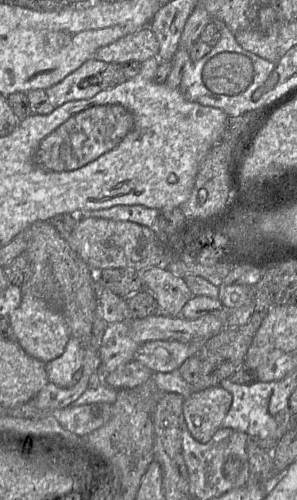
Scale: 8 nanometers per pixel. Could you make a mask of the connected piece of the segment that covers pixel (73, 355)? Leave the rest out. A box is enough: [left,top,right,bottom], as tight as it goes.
[46,336,84,387]

